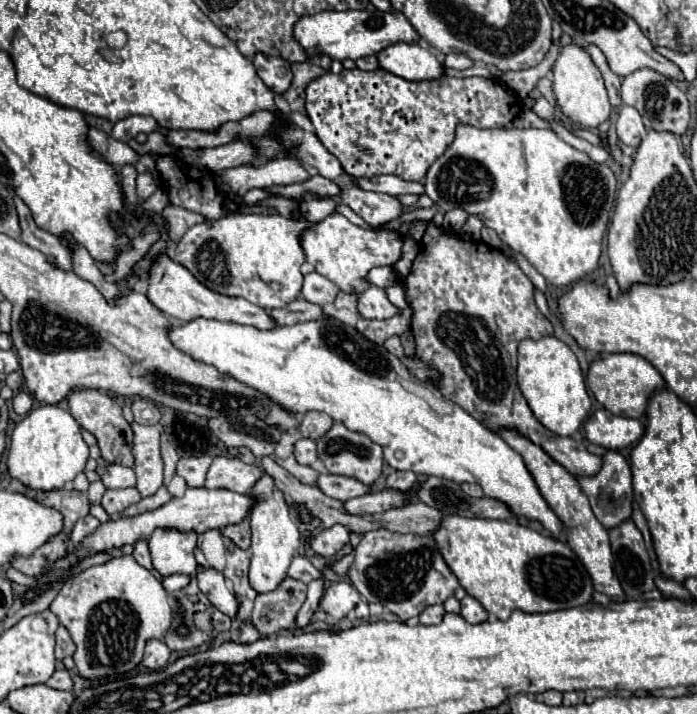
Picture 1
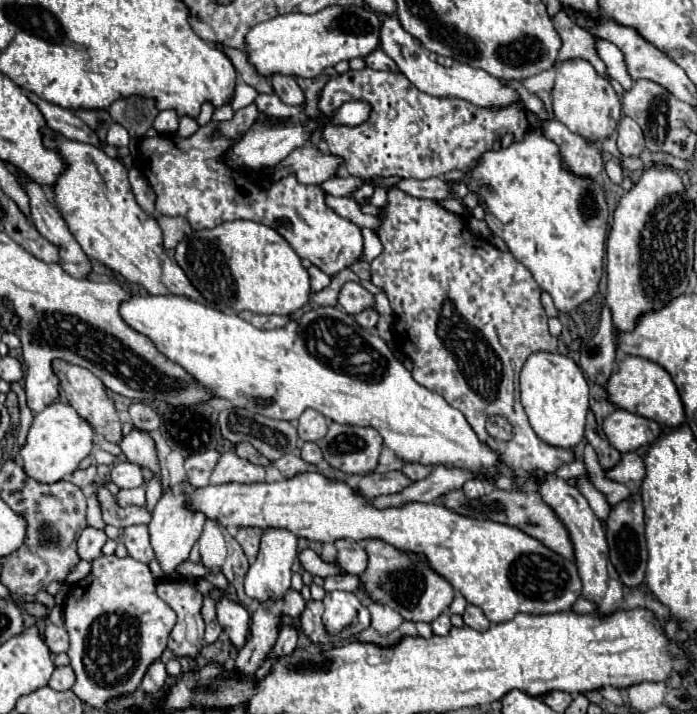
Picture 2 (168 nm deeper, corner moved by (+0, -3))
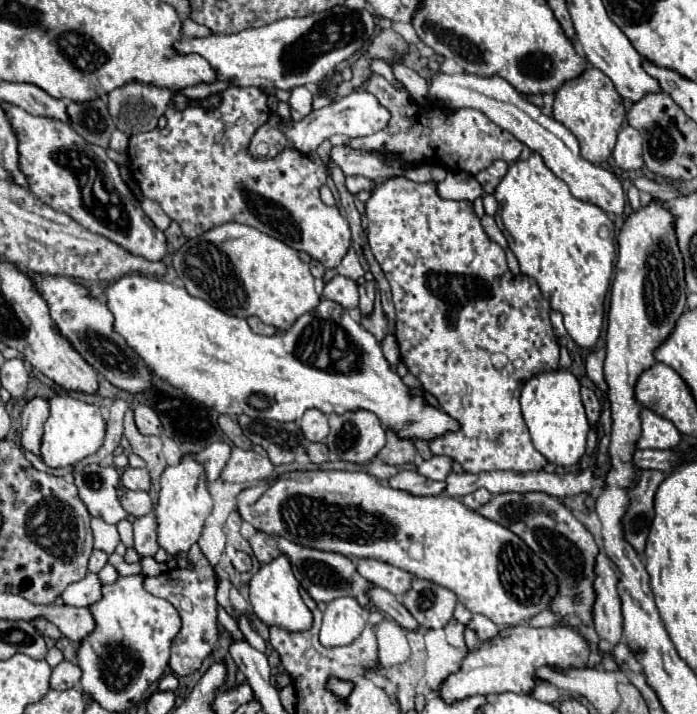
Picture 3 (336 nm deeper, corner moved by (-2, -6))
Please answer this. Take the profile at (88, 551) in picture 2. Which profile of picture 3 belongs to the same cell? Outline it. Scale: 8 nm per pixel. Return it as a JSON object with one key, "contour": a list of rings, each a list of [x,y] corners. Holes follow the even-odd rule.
{"contour":[[[93,551],[89,557],[89,571],[91,573],[99,573],[107,563],[107,555],[103,551]]]}

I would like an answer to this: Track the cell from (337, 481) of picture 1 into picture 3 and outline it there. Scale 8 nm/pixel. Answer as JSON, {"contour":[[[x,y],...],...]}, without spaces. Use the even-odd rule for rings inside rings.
{"contour":[[[403,471],[391,479],[391,487],[409,491],[413,495],[441,495],[445,493],[445,481],[433,481],[417,471]]]}

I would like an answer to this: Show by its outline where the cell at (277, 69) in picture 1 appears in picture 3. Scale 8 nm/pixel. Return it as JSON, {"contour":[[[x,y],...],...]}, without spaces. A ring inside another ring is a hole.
{"contour":[[[295,87],[291,91],[291,99],[289,99],[289,105],[291,105],[291,115],[293,119],[303,119],[303,115],[309,115],[313,111],[313,95],[309,93],[307,87]]]}

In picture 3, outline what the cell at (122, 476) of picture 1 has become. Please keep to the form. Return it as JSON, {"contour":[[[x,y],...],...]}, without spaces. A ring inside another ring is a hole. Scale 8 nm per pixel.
{"contour":[[[127,467],[121,475],[121,483],[125,485],[125,489],[131,489],[131,491],[149,491],[151,489],[151,479],[149,479],[147,469]]]}

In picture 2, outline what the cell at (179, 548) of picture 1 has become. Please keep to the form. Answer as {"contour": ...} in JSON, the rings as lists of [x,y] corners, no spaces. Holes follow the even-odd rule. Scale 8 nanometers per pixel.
{"contour":[[[171,490],[163,492],[161,500],[153,508],[153,518],[149,522],[149,534],[151,534],[151,546],[153,546],[155,558],[159,560],[161,570],[165,574],[173,574],[179,564],[189,560],[189,552],[193,544],[199,540],[205,520],[207,518],[201,512],[191,512],[185,508],[185,494],[173,496]]]}

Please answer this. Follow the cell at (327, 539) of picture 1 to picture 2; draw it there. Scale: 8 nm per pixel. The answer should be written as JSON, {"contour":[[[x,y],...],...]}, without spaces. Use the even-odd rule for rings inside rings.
{"contour":[[[337,540],[337,562],[349,574],[361,574],[367,568],[367,554],[363,546],[355,540]]]}

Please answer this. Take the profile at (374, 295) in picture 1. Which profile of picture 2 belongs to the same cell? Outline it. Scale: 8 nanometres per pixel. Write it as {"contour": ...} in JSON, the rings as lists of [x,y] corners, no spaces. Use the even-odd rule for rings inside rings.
{"contour":[[[347,282],[339,296],[339,306],[351,316],[363,312],[365,308],[375,308],[375,296],[357,282]]]}

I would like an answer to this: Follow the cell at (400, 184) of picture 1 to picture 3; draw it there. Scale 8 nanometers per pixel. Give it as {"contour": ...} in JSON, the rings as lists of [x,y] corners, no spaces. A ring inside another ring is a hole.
{"contour":[[[449,171],[445,181],[439,183],[437,191],[443,199],[455,199],[455,201],[463,201],[463,199],[475,201],[477,197],[483,195],[481,183],[471,173],[465,171]]]}

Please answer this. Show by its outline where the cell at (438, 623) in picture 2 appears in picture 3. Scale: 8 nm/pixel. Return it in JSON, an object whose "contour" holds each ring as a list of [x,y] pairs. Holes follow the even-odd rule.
{"contour":[[[453,619],[453,621],[449,621],[449,623],[445,625],[447,641],[449,641],[453,647],[465,647],[463,633],[465,633],[465,625],[463,625],[463,623],[457,623],[455,619]]]}

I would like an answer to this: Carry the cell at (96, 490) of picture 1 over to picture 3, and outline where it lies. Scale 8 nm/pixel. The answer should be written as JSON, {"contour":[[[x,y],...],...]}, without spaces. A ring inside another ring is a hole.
{"contour":[[[91,519],[91,529],[95,535],[95,549],[111,555],[119,543],[119,535],[115,535],[117,533],[115,527],[109,523],[103,523],[101,519]]]}

